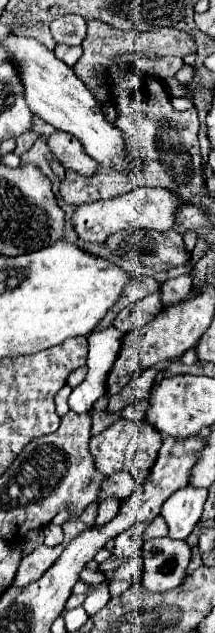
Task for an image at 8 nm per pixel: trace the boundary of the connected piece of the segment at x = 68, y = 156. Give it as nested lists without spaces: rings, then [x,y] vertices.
[[[56,131],[48,139],[48,147],[50,147],[52,155],[62,163],[62,167],[66,171],[76,171],[82,177],[96,175],[98,165],[92,163],[94,159],[84,153],[82,145],[72,135],[66,135],[64,131]]]

